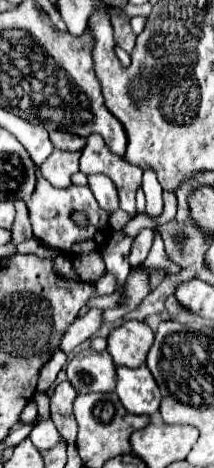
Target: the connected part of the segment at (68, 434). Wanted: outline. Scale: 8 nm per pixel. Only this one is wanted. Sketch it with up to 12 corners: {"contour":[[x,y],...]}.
{"contour":[[69,381],[51,397],[51,419],[67,443],[75,443],[77,391]]}

